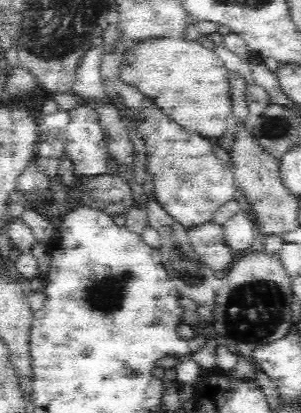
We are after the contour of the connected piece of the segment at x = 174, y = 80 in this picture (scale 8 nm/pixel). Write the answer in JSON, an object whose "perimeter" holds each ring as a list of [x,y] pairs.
{"perimeter":[[[154,37],[132,43],[119,55],[117,78],[156,103],[164,115],[188,133],[218,139],[232,116],[229,72],[206,41]]]}

